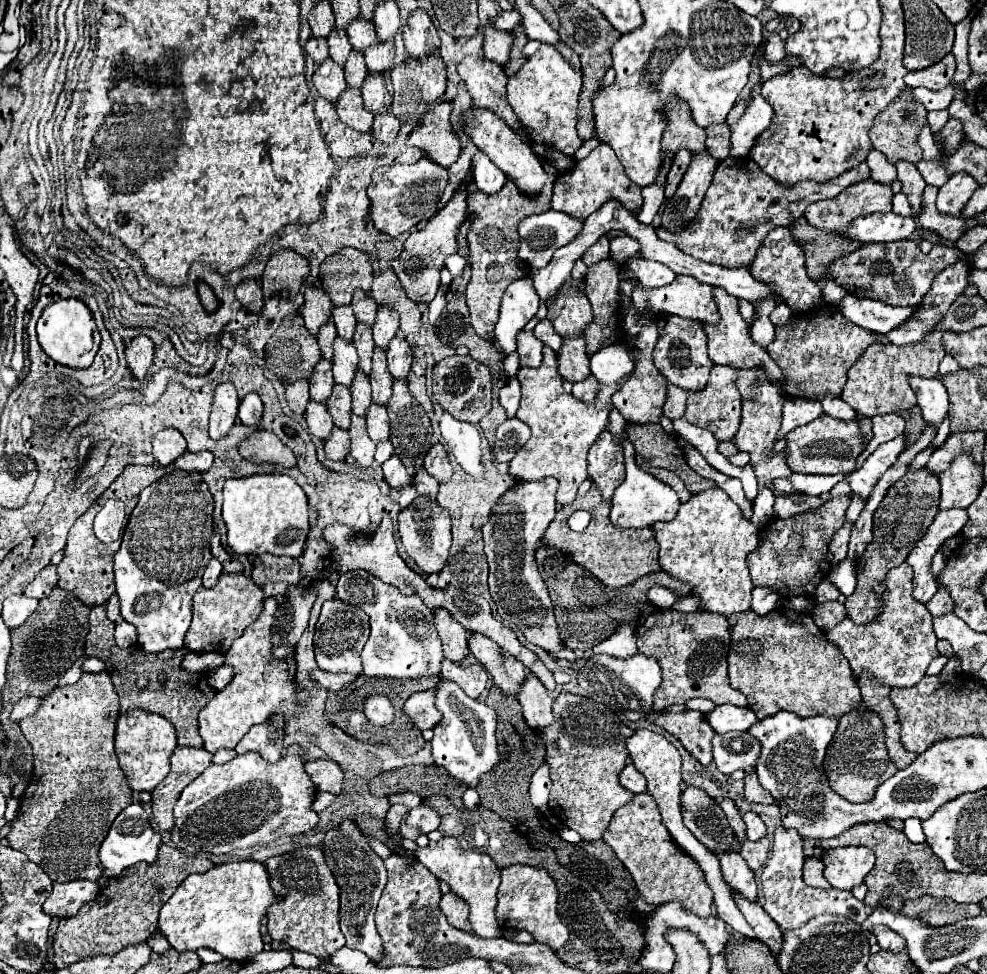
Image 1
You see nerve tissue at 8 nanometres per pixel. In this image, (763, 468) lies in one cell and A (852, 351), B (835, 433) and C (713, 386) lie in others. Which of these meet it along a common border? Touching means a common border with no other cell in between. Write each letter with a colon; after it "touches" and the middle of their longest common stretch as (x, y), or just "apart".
A: touches (782, 392)
B: touches (787, 461)
C: touches (741, 403)

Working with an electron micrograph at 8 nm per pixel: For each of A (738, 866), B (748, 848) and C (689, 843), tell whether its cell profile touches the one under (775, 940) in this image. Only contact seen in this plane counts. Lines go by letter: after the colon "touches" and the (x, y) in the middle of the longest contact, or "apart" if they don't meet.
A: touches (744, 897)
B: apart
C: touches (743, 915)

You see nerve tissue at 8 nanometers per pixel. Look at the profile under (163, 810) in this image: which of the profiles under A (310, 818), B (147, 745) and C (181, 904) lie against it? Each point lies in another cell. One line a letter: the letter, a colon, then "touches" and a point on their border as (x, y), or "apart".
A: touches (182, 791)
B: touches (168, 771)
C: apart

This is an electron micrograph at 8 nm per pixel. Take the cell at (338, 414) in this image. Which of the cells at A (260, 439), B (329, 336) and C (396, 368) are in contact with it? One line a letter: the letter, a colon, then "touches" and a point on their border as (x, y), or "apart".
A: apart
B: apart
C: apart

